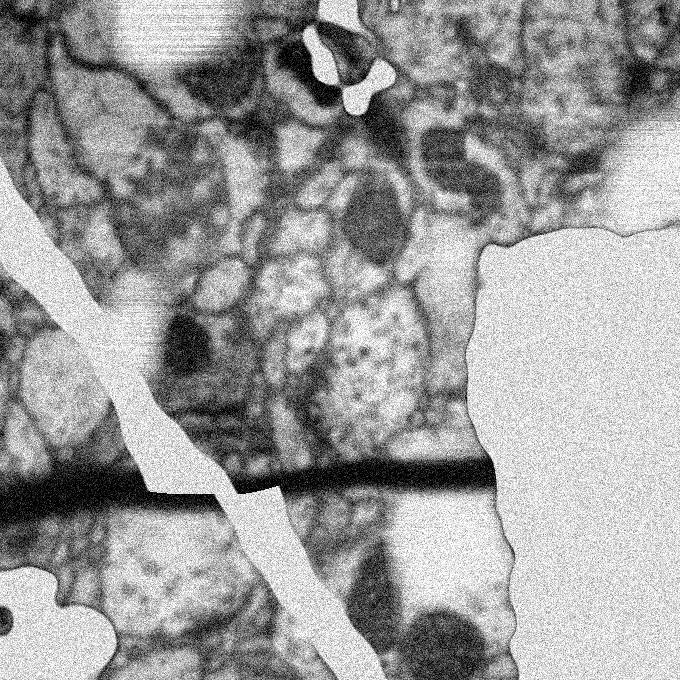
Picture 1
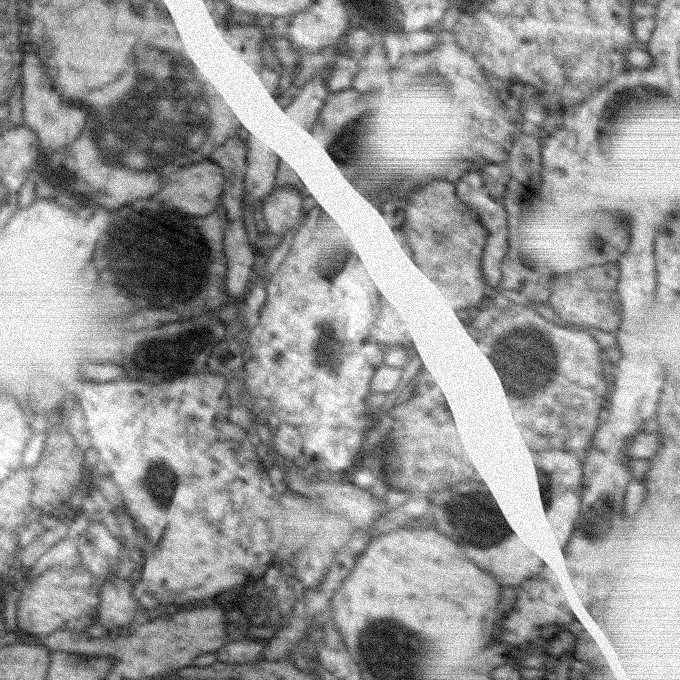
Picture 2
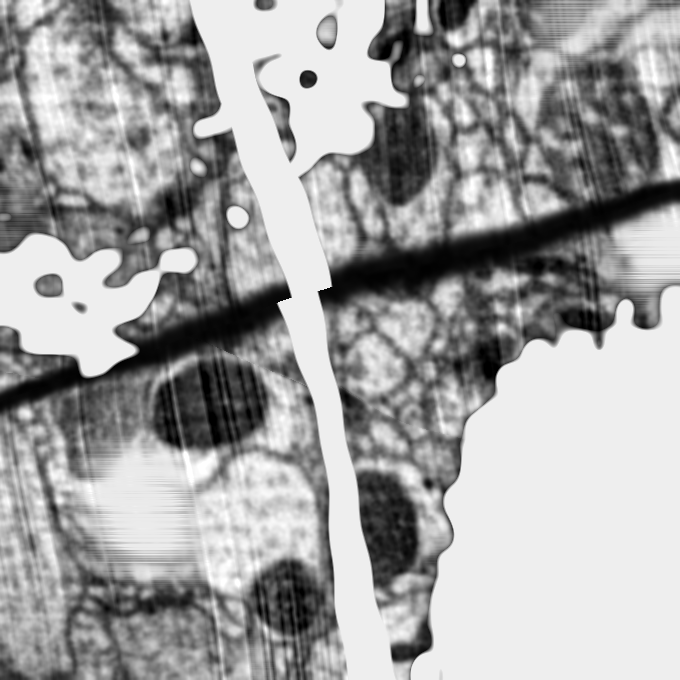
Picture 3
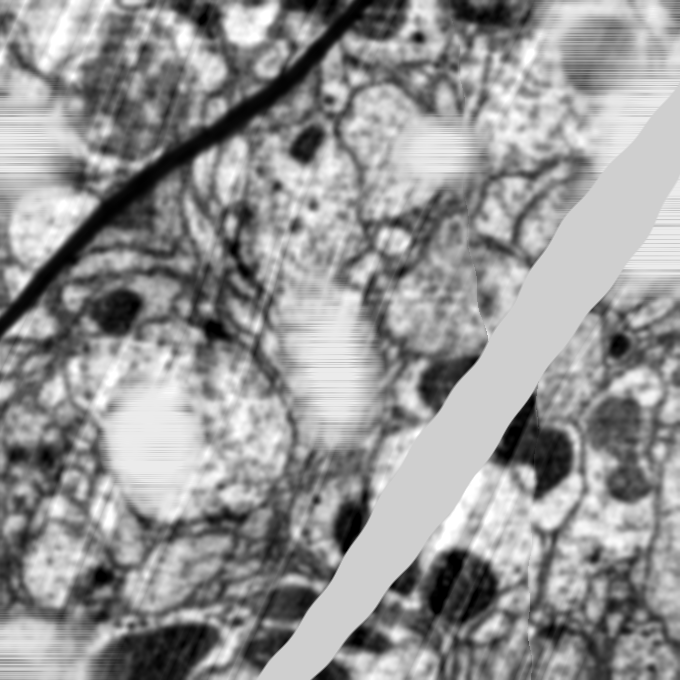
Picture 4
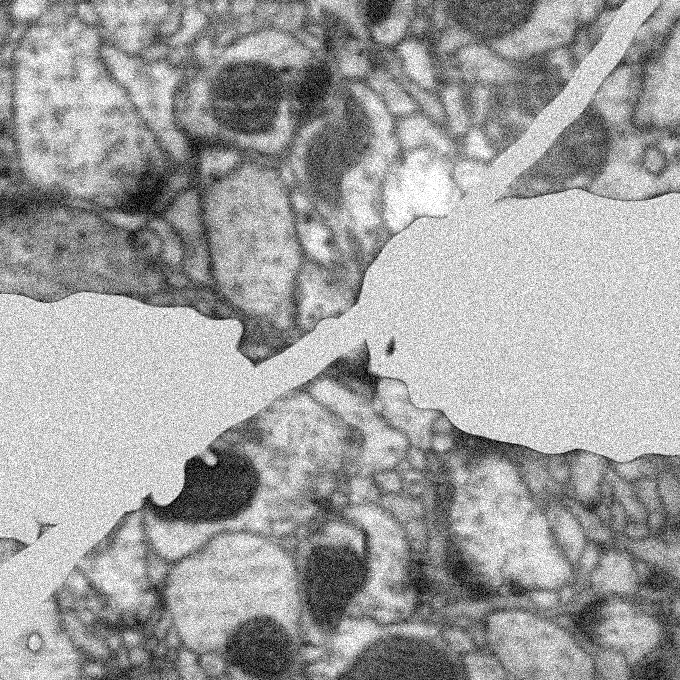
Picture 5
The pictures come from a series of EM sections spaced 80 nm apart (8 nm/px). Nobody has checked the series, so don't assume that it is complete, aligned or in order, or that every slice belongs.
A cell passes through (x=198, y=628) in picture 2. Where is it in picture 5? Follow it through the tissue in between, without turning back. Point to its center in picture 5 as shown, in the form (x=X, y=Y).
(x=537, y=652)

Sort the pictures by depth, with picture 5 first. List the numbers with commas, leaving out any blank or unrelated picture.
5, 3, 1, 4, 2

